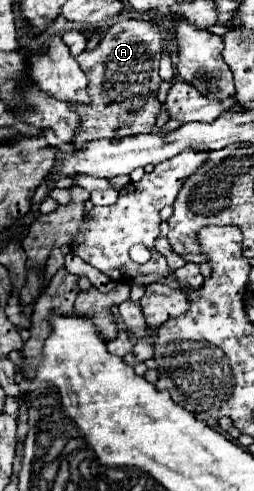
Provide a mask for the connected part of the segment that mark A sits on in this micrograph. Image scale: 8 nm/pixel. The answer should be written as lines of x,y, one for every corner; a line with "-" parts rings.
124,18
124,20
118,20
116,24
112,24
106,30
102,42
94,50
82,52
76,58
80,68
88,76
88,92
90,92
92,102
90,104
66,102
66,104
70,104
70,108
74,108
74,112
78,112
78,118
80,118
78,132
72,140
72,144
86,144
86,142
98,140
98,138
122,138
122,136
128,136
128,134
148,134
148,132
152,132
154,120
156,120
156,116
160,114
160,108
162,108
162,104
156,98
160,82
162,82
160,76
158,76
160,52
162,52
162,36
160,36
160,26
154,20

